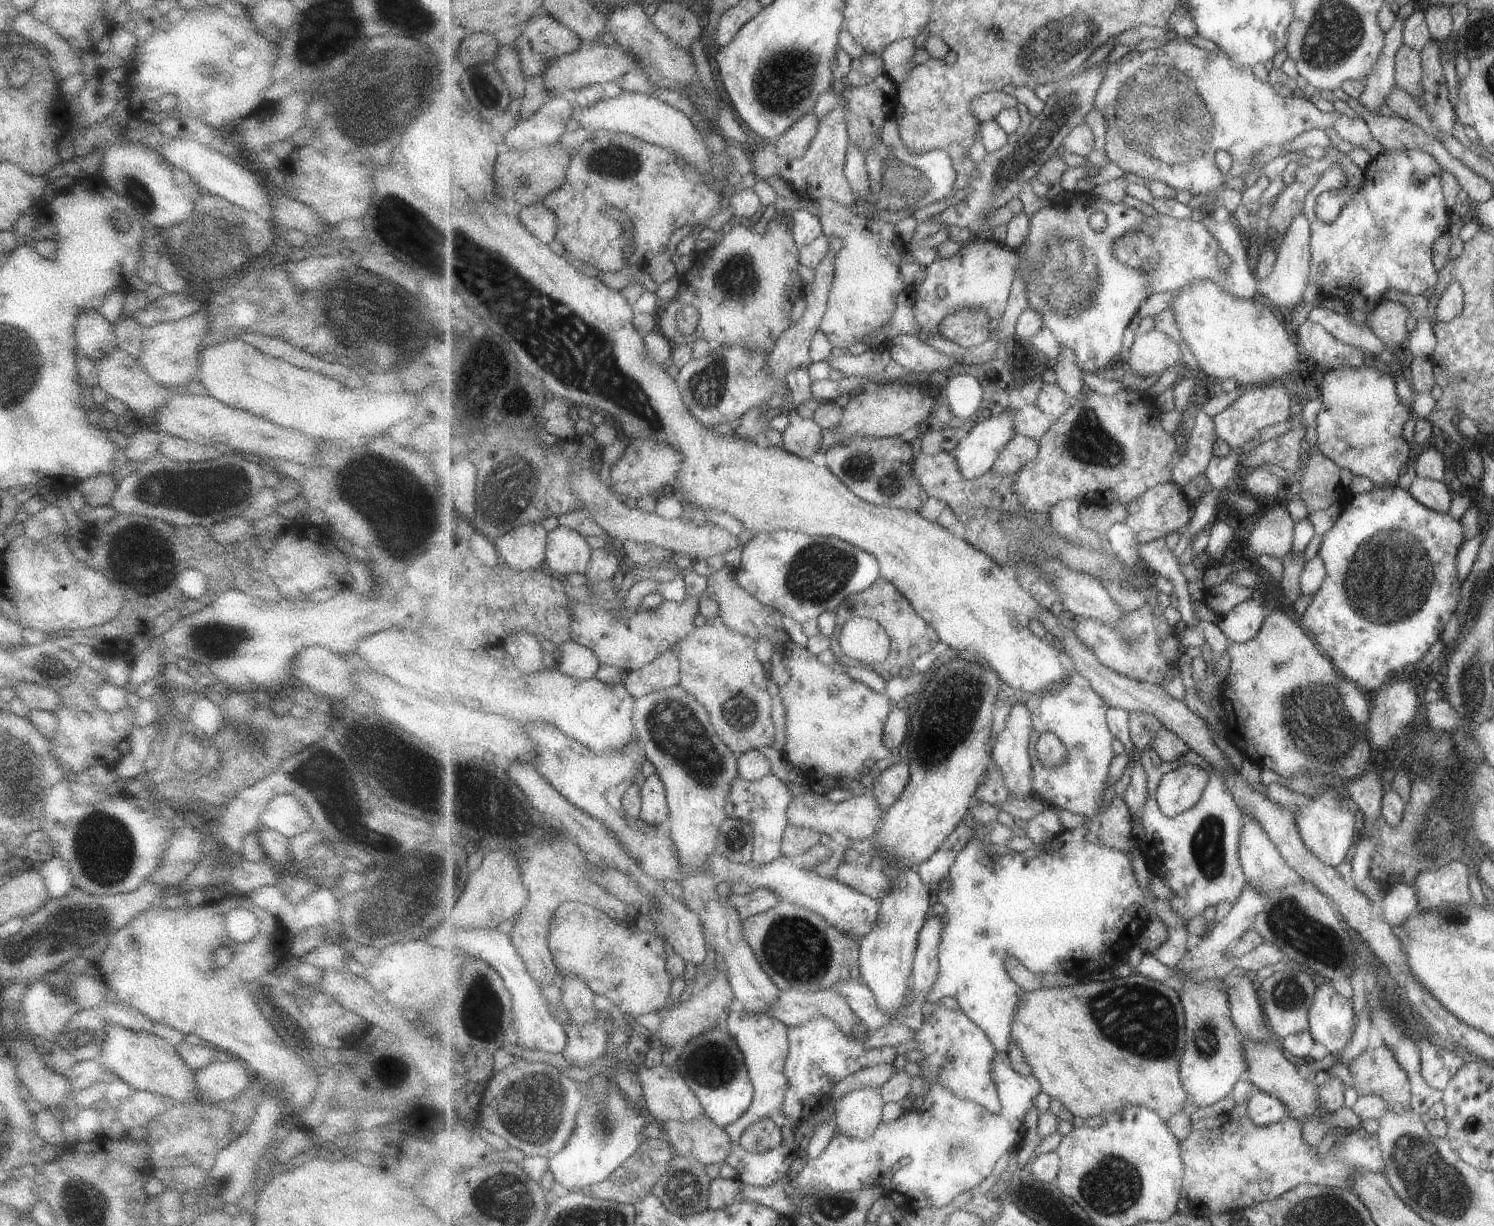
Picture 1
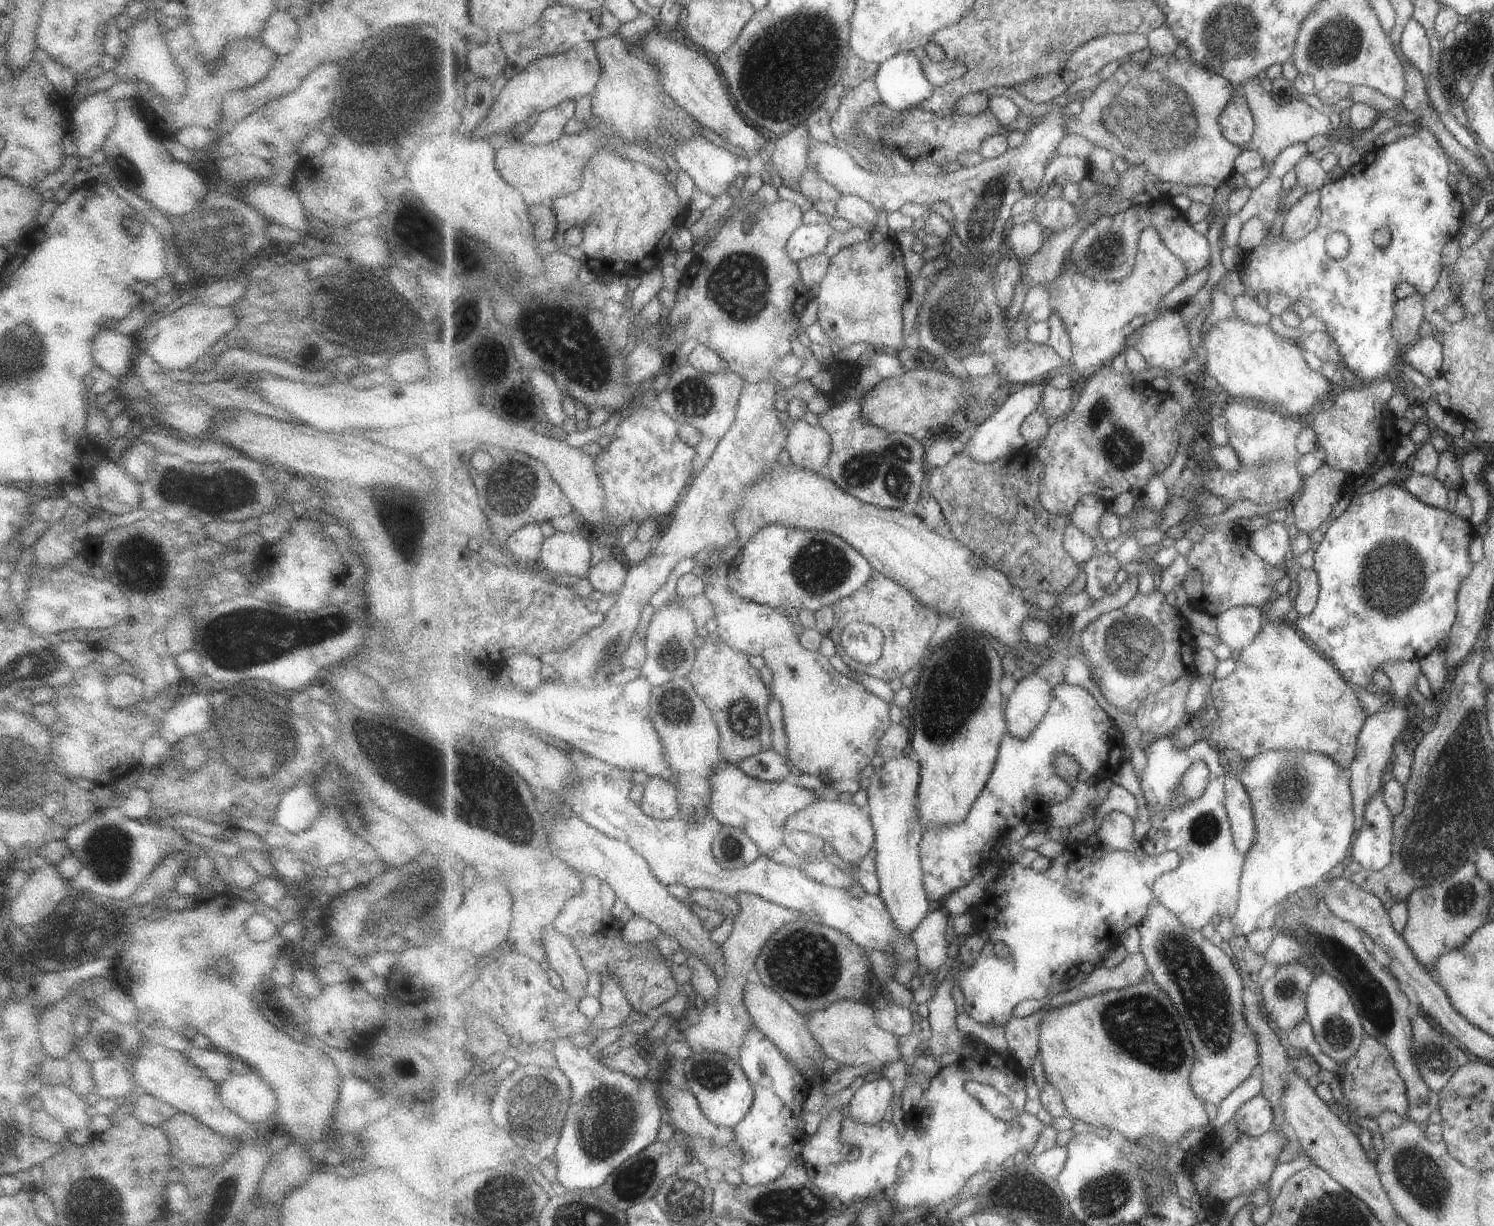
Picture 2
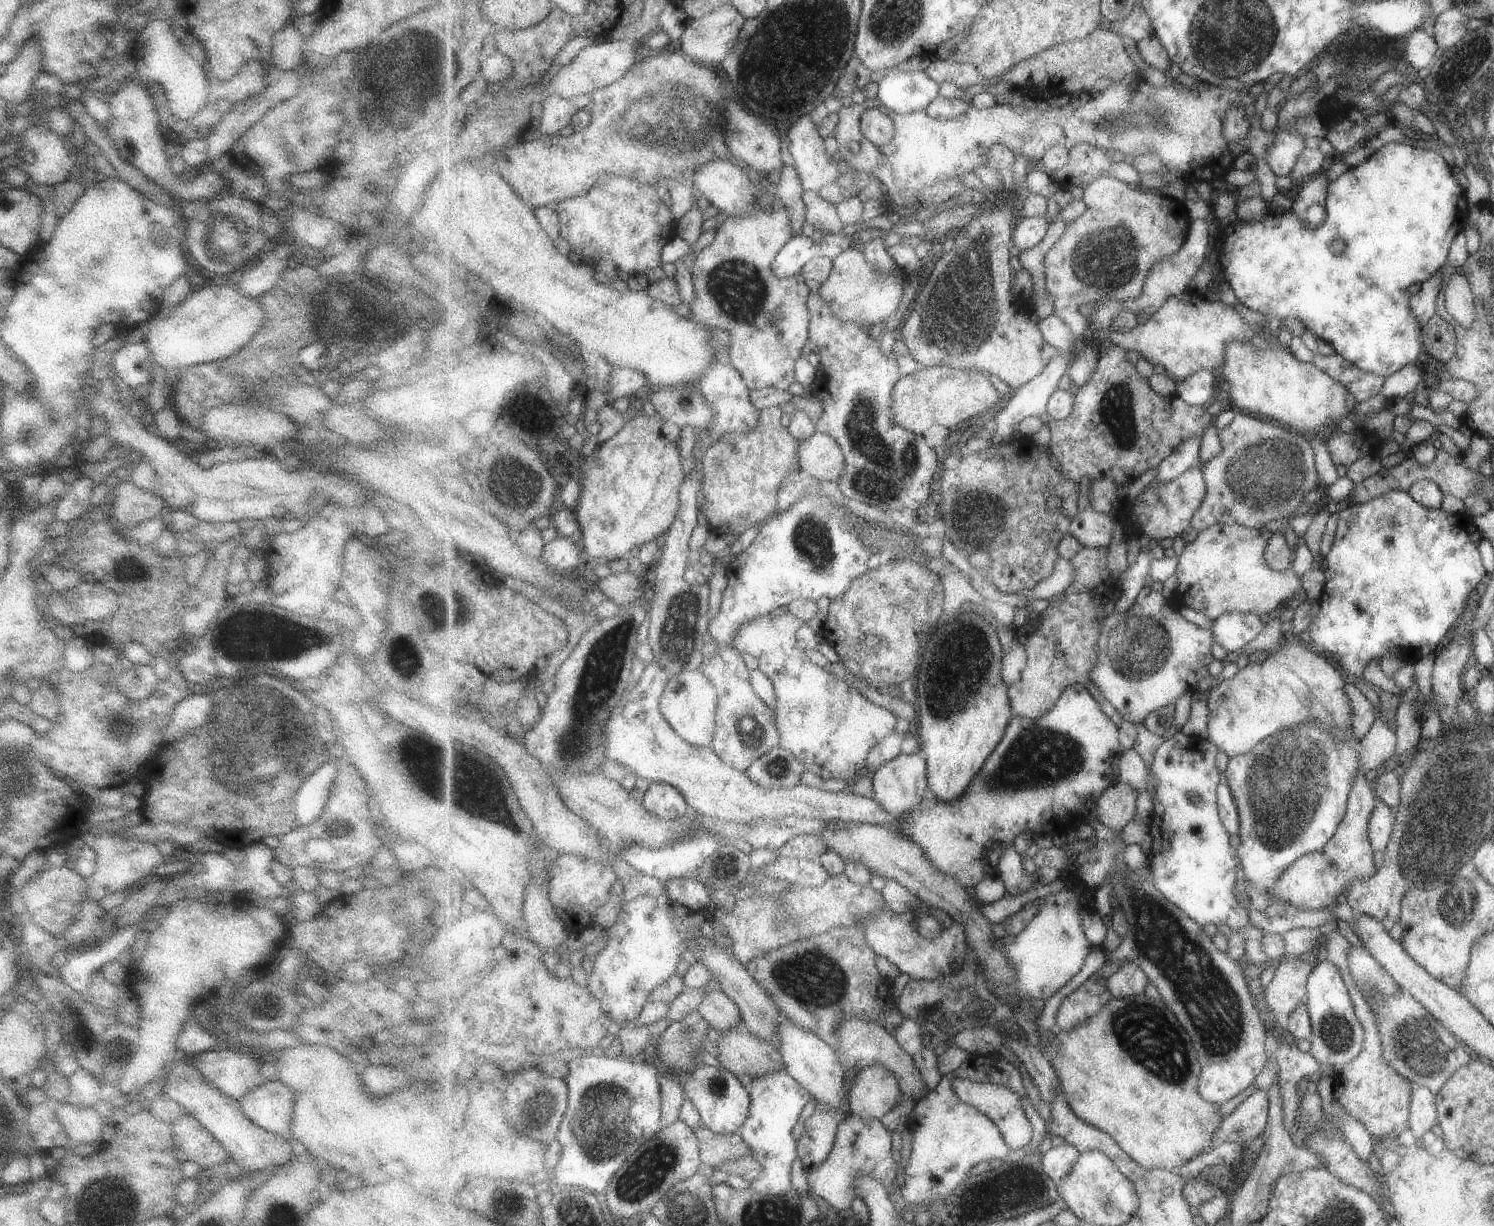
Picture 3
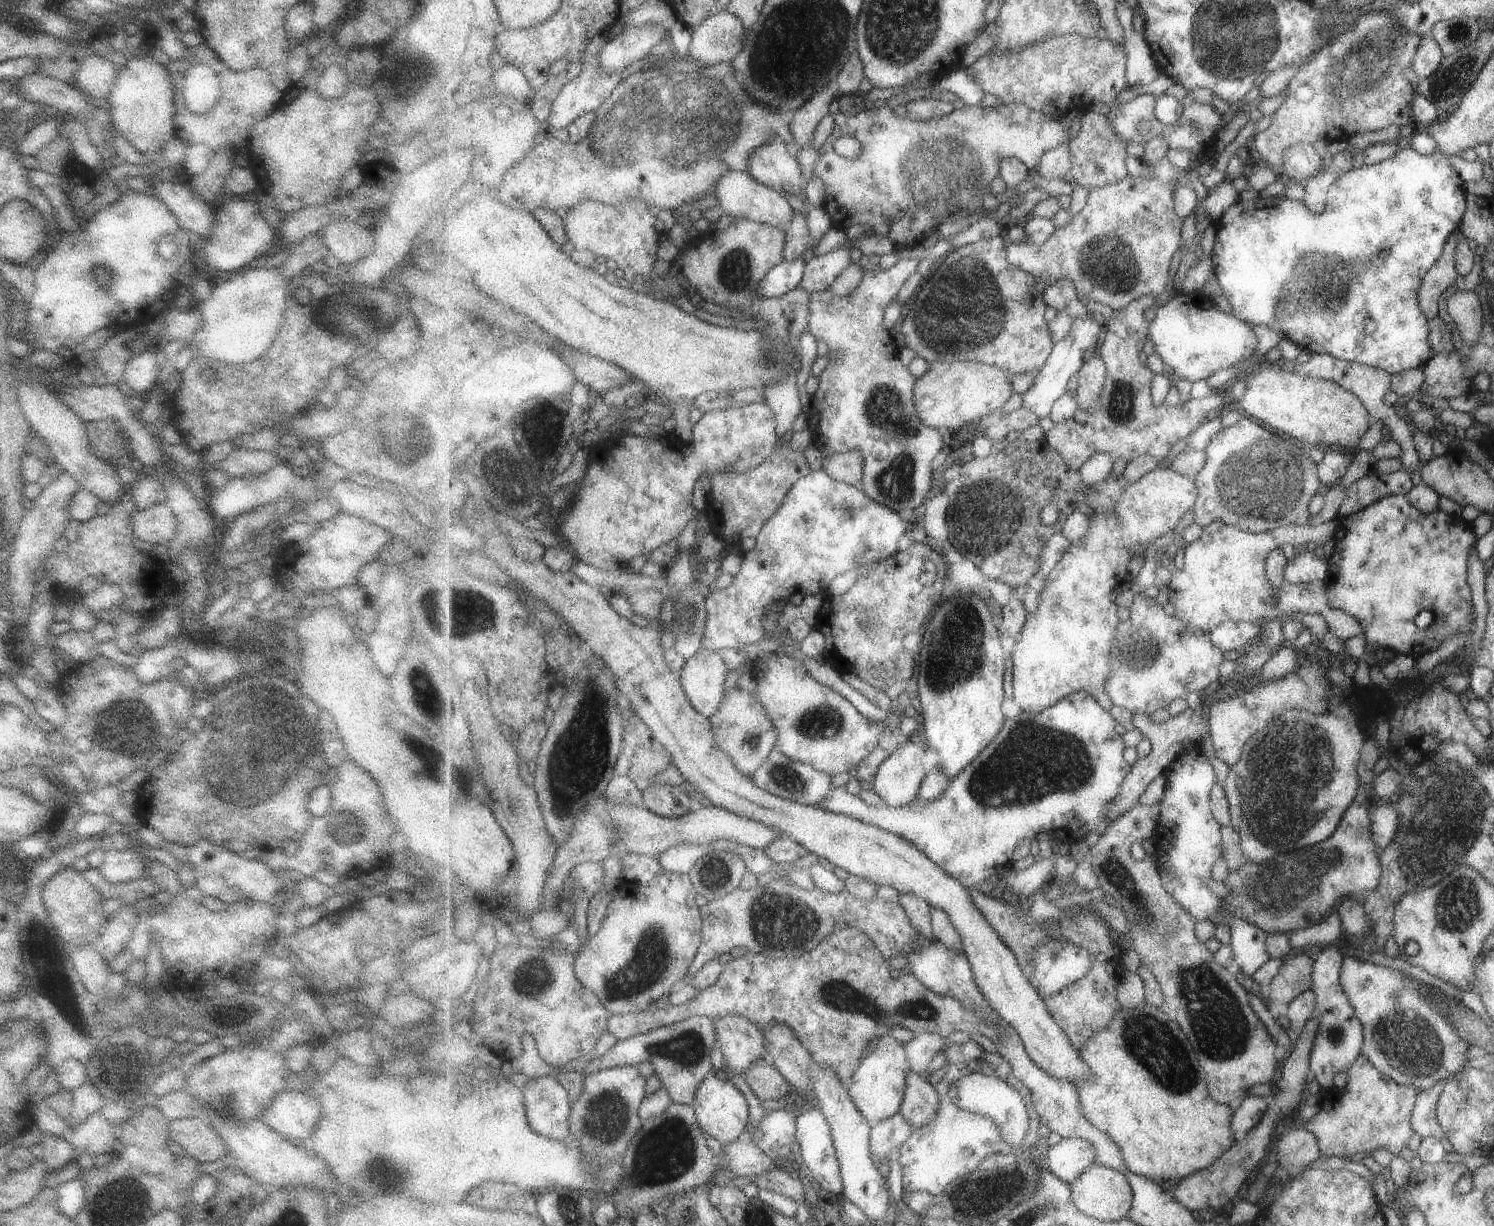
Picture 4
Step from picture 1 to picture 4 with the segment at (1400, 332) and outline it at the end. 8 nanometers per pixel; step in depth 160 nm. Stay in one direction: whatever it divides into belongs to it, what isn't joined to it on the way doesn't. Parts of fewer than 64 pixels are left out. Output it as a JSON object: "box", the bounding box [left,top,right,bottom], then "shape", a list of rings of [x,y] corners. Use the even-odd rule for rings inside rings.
{"box":[1416,232,1459,320],"shape":[[[1459,232],[1451,233],[1443,245],[1441,254],[1422,276],[1416,301],[1427,320],[1438,316],[1438,300],[1447,287],[1453,286],[1458,275],[1454,267],[1454,248]]]}

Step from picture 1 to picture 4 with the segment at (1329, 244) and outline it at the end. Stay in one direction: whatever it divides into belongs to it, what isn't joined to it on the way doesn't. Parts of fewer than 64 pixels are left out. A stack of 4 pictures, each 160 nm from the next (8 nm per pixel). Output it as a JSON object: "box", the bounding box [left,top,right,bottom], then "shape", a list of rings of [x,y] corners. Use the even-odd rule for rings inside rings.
{"box":[1211,148,1464,375],"shape":[[[1410,148],[1399,149],[1388,158],[1360,168],[1351,168],[1329,189],[1326,209],[1321,214],[1313,214],[1302,199],[1287,199],[1283,195],[1276,197],[1257,196],[1249,200],[1239,200],[1230,206],[1216,222],[1216,235],[1211,259],[1214,262],[1215,276],[1232,313],[1246,323],[1267,325],[1283,331],[1287,338],[1309,353],[1329,353],[1338,359],[1383,369],[1394,375],[1412,368],[1423,366],[1432,356],[1426,336],[1427,319],[1423,316],[1416,301],[1418,286],[1422,276],[1441,254],[1443,245],[1451,233],[1457,232],[1464,211],[1464,182],[1449,166],[1447,156],[1439,149],[1428,155],[1420,155]]]}

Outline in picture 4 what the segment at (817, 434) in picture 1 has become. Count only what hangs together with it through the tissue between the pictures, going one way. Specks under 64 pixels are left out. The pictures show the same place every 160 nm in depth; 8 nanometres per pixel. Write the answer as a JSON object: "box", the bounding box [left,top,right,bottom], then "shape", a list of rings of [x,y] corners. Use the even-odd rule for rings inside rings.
{"box":[821,450,864,486],"shape":[[[823,450],[823,464],[821,468],[841,482],[860,486],[864,475],[864,456],[861,451],[847,451],[846,453],[829,453]]]}

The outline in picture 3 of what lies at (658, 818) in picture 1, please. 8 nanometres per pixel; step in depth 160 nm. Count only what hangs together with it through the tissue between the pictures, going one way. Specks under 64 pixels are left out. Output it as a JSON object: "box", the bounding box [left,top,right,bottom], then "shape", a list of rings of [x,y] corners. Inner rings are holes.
{"box":[641,781,694,820],"shape":[[[653,781],[641,804],[647,812],[667,820],[679,819],[694,811],[678,788],[657,781]]]}

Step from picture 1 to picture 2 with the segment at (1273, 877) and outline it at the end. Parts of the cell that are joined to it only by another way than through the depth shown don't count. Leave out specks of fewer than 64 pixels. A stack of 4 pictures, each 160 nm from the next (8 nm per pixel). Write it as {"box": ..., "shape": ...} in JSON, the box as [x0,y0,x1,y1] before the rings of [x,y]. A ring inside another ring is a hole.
{"box":[1226,770,1257,858],"shape":[[[1229,770],[1226,777],[1228,792],[1228,816],[1233,828],[1234,844],[1241,856],[1247,858],[1249,850],[1255,848],[1257,838],[1257,824],[1255,823],[1255,810],[1249,798],[1247,786],[1239,778],[1239,774]]]}

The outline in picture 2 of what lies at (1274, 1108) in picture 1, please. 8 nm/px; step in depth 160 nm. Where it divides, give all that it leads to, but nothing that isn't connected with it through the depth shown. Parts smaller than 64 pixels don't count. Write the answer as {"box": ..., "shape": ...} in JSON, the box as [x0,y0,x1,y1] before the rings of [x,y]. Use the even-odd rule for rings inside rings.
{"box":[1234,1094,1276,1136],"shape":[[[1259,1094],[1237,1110],[1234,1120],[1240,1133],[1262,1136],[1275,1127],[1276,1110],[1265,1094]]]}

